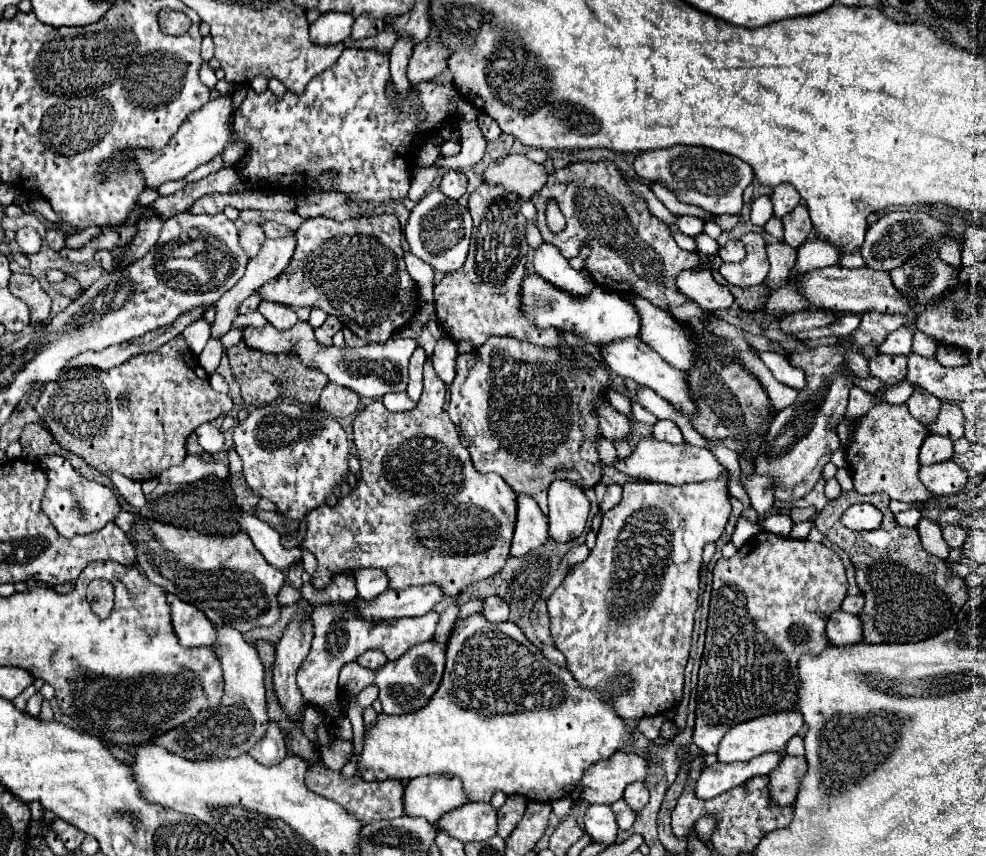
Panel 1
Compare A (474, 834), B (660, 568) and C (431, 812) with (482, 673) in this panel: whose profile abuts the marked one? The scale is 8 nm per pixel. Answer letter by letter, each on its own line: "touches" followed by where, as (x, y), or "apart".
A: touches (480, 801)
B: touches (606, 689)
C: touches (448, 774)

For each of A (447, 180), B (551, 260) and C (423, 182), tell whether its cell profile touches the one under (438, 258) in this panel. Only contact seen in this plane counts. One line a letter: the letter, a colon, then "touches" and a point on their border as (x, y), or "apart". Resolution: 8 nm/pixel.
A: touches (448, 197)
B: apart
C: touches (423, 196)

